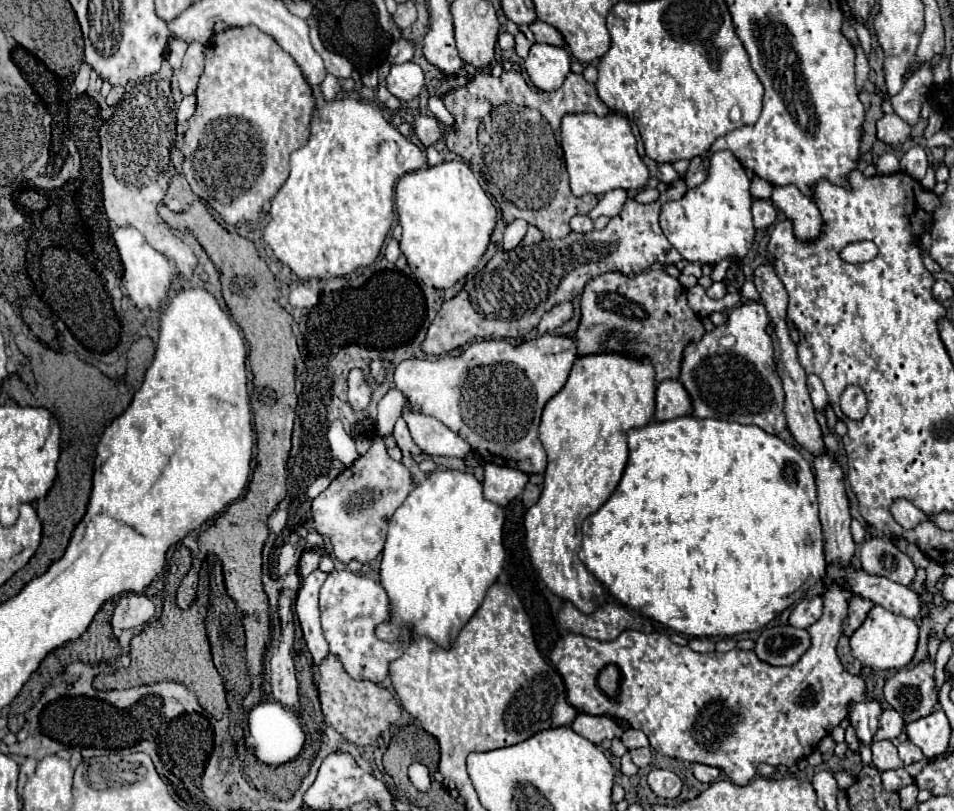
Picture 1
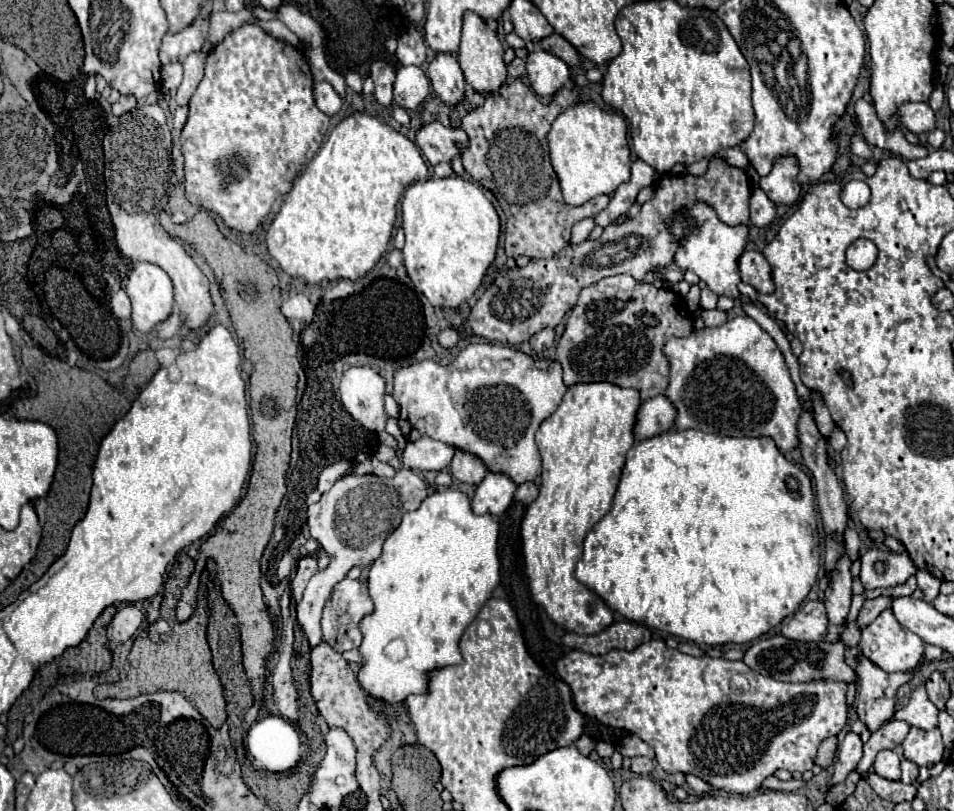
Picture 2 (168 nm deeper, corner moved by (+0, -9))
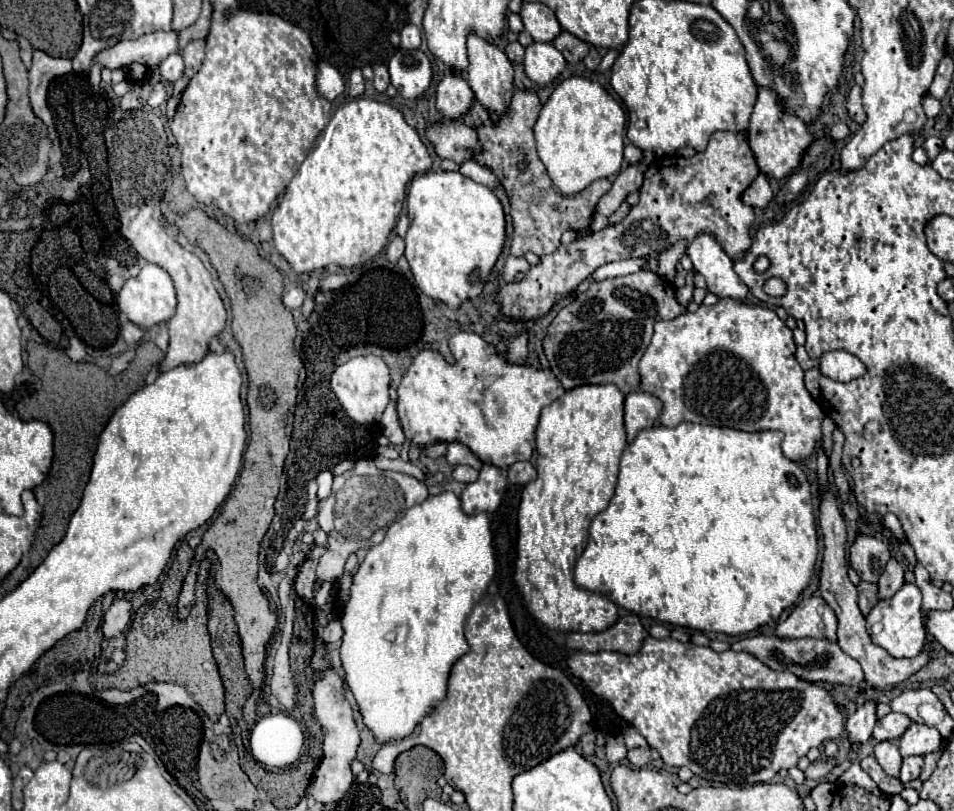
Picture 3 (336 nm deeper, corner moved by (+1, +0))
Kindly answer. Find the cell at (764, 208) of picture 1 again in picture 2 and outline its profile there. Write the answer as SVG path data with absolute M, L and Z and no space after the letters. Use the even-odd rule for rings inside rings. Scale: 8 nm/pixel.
M758 188L752 192L750 198L750 224L764 228L768 226L776 216L776 206L770 202L770 198Z

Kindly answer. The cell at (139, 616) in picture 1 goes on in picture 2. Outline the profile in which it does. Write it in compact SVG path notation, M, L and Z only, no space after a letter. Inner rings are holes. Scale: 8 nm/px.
M126 604L118 608L116 616L108 624L108 640L112 644L122 644L134 636L134 632L140 628L144 620L144 614L134 604Z

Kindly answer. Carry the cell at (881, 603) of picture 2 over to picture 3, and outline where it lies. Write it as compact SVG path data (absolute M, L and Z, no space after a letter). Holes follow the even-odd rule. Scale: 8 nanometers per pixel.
M889 559L883 575L879 577L879 599L893 597L903 583L905 583L903 567L895 559Z

